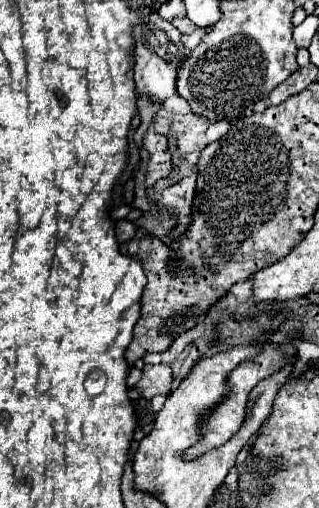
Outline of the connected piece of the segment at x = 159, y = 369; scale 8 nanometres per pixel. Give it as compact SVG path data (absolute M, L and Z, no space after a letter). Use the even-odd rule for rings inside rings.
M146 364L142 370L142 378L134 388L146 400L158 394L168 394L172 390L172 368L168 364L158 364L158 366Z

